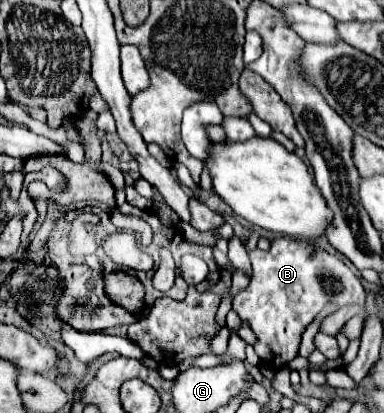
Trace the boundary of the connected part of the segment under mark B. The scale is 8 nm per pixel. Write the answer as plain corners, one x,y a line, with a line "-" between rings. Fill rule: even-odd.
280,236
272,242
268,252
254,250
250,254
250,262
254,270
252,280
234,296
232,310
240,316
240,320
250,322
250,328
256,334
254,350
262,364
272,370
286,368
288,362
298,356
302,332
326,304
342,308
350,304
364,306
366,302
360,278
354,276
354,272
338,256
328,254
312,242

